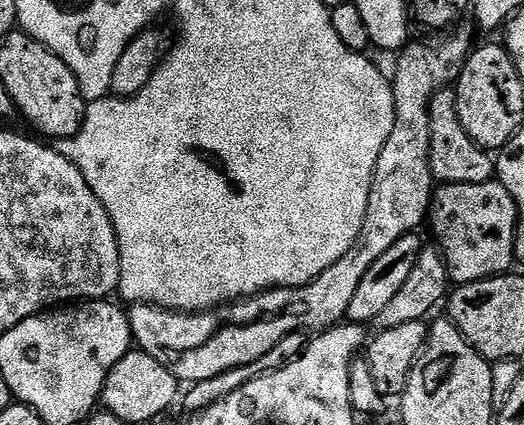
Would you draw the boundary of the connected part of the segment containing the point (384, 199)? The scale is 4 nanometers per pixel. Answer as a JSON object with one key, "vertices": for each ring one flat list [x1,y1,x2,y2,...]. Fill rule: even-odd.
{"vertices":[[459,31,448,37,444,43,434,47,431,43,408,42,402,51,398,52,395,63,395,75,391,79,391,88,395,98,395,128,385,141,385,149,381,149,381,157,377,161,377,169,373,177,373,185,369,193,369,205,365,209,365,221,361,225,361,233,357,241,325,273,321,273,311,283,303,287,276,287,263,291,224,306,216,319,207,319,203,313,184,313,171,311,168,307,155,307,151,303,136,303,127,311,127,320,131,326,131,337,134,346,144,351,153,361,161,361,169,373,178,379,180,384,190,385,209,381,209,377,217,377,229,369,237,369,257,361,269,349,273,349,282,339,296,333,318,333,337,327,347,319,349,305,353,305,353,297,357,293,357,285,361,285,365,273,369,273,369,265,378,261,401,237,418,232,419,226,426,224,429,219,431,200,437,184,431,176,431,99,441,90,450,88,463,71,467,56,473,50,471,35,467,31]]}

